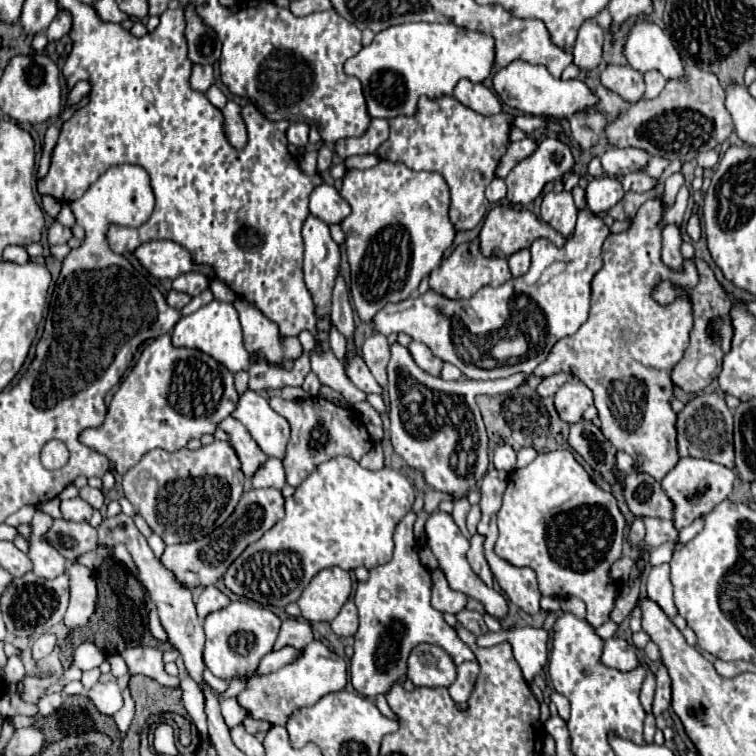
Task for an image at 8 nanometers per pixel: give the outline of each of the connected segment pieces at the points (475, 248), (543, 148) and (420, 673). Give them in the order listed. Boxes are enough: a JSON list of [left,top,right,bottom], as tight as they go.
[[427,240,511,298],[505,138,573,204],[407,644,457,688]]

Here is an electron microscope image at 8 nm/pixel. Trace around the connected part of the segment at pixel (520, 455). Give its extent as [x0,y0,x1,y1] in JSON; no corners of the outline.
[515,448,537,470]

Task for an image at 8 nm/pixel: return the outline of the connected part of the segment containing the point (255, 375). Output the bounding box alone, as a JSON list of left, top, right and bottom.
[249,354,309,390]

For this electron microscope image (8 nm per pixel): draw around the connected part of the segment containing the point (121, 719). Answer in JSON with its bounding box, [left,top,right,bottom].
[113,688,135,734]

